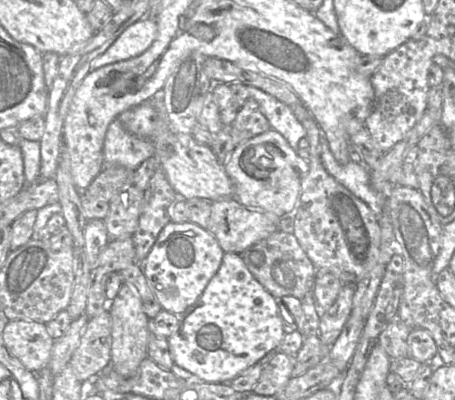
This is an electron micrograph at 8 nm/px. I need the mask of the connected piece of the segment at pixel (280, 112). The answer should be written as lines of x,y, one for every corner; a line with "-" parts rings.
248,86
247,91
249,98
259,104
270,128
281,134
300,158
308,161
310,157
309,148
304,150
298,148
299,140
306,137
307,132
297,120
291,108
258,88

